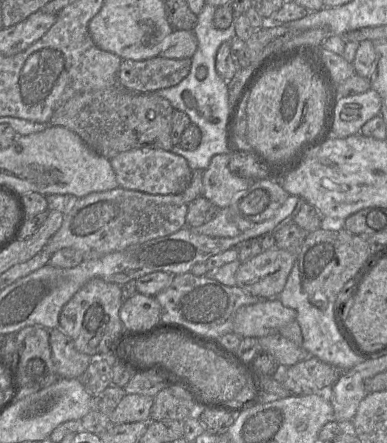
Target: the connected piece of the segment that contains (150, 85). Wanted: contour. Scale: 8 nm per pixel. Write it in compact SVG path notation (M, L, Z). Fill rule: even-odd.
M160 55L146 60L122 60L118 86L135 93L153 92L177 85L189 73L190 58L170 59Z

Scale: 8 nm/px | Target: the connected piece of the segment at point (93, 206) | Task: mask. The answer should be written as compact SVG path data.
M118 187L113 190L93 192L79 198L59 230L42 251L50 256L63 248L81 251L85 259L96 259L121 251L131 245L171 235L186 226L188 204L182 194L148 194Z

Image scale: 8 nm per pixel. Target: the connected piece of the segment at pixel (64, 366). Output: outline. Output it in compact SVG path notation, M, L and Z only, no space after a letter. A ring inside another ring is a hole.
M59 327L49 330L49 343L59 378L78 379L89 366L92 356L79 352L74 341Z

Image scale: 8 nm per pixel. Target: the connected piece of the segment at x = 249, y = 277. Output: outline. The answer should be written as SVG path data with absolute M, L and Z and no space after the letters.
M264 250L240 265L236 272L236 286L253 296L276 299L295 262L296 255L287 250Z

